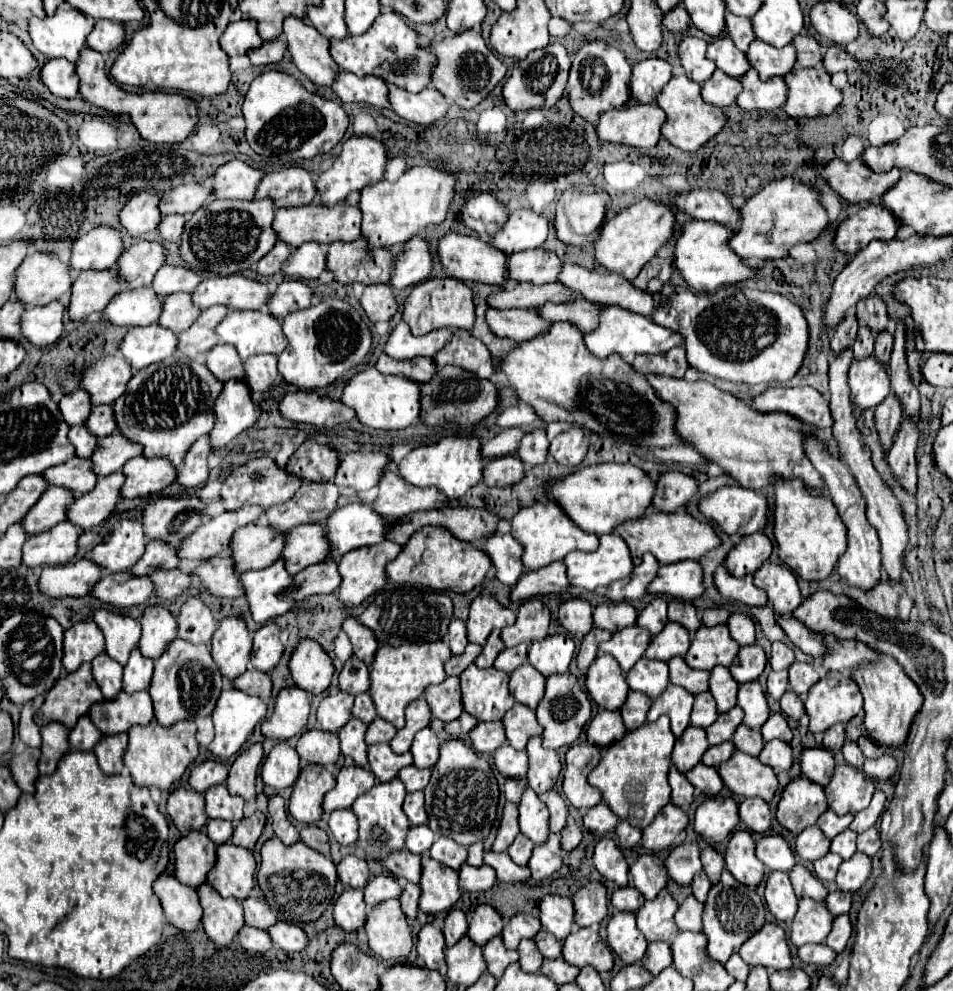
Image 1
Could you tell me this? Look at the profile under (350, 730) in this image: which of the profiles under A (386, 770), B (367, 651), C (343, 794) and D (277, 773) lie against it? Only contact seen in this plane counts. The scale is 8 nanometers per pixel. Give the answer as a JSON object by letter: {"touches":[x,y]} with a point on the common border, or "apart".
{"A":{"touches":[367,756]},"B":"apart","C":{"touches":[360,765]},"D":"apart"}

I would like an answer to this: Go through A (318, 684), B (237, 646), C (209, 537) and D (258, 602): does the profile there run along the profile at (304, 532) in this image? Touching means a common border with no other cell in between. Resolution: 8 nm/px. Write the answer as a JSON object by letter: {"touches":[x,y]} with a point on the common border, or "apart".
{"A":"apart","B":"apart","C":"apart","D":{"touches":[285,567]}}

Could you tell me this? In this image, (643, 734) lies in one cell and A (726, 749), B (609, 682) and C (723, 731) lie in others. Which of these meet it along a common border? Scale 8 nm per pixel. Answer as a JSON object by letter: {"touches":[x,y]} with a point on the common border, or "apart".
{"A":"apart","B":"apart","C":"apart"}

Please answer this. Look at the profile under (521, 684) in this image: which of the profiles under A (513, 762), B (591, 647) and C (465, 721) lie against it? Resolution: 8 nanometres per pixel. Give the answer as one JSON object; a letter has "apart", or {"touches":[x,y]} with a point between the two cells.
{"A":"apart","B":"apart","C":"apart"}

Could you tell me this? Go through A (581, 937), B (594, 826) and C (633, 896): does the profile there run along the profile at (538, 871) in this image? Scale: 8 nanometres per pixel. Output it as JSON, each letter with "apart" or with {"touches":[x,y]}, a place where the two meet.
{"A":"apart","B":"apart","C":"apart"}

